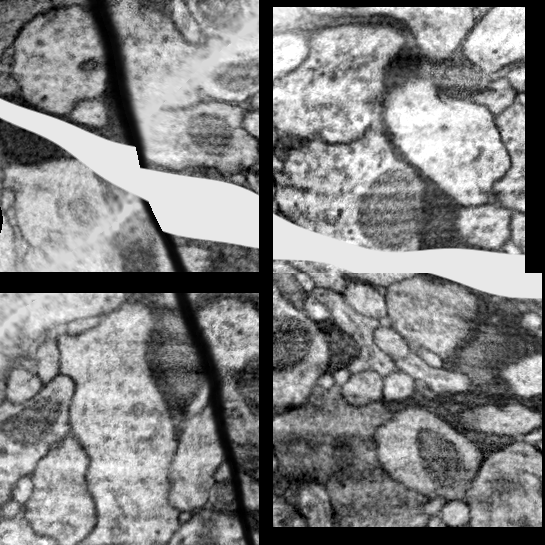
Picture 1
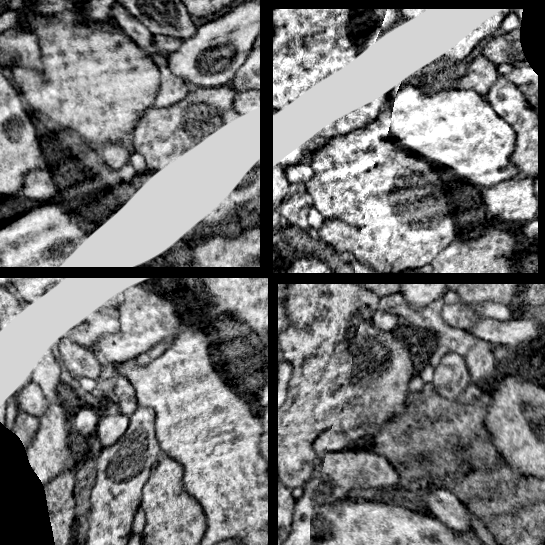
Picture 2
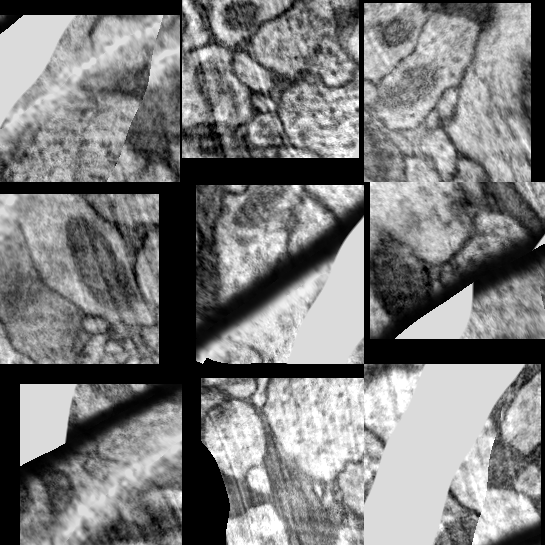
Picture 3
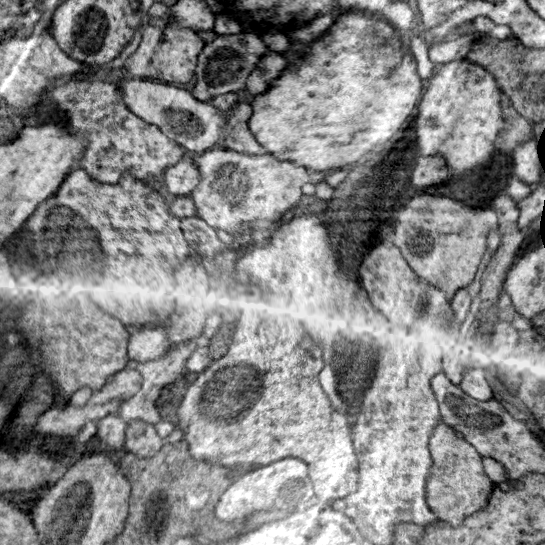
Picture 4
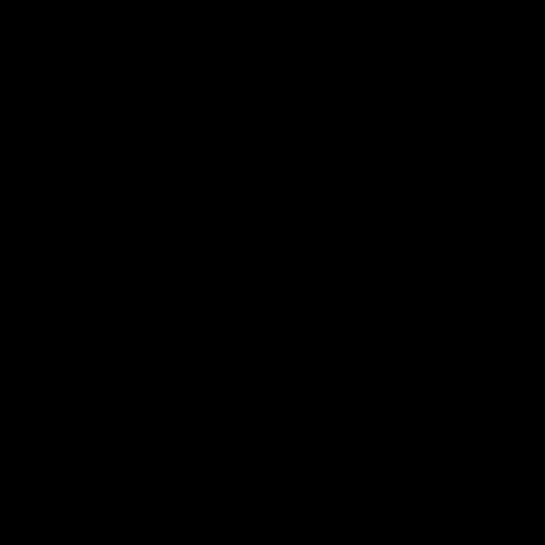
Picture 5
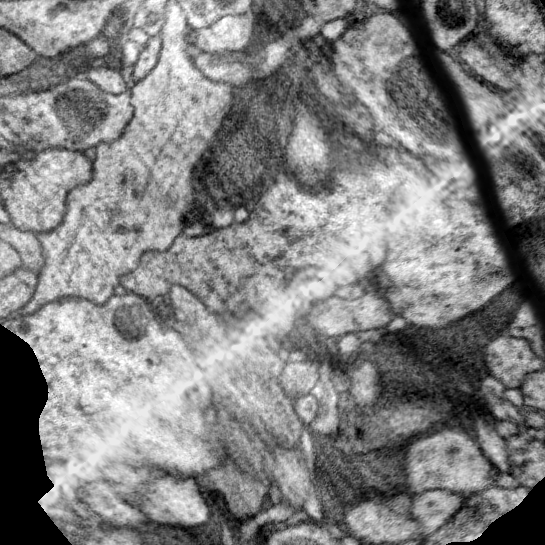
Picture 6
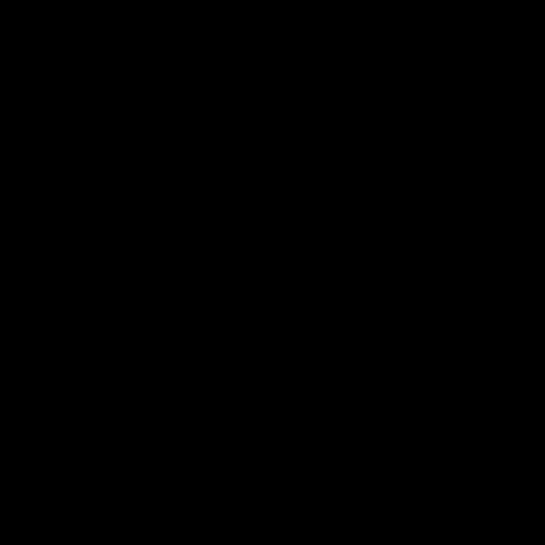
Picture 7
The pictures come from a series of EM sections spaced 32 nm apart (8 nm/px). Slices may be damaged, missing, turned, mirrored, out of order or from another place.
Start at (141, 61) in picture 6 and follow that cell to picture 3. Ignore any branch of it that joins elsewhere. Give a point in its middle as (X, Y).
(438, 149)

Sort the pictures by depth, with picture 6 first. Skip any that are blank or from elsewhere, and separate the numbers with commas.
6, 2, 1, 4, 3

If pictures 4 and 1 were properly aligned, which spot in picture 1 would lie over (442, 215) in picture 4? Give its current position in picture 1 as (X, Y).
(62, 176)

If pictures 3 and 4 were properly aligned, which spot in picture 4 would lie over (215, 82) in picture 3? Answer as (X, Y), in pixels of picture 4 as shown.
(227, 183)

